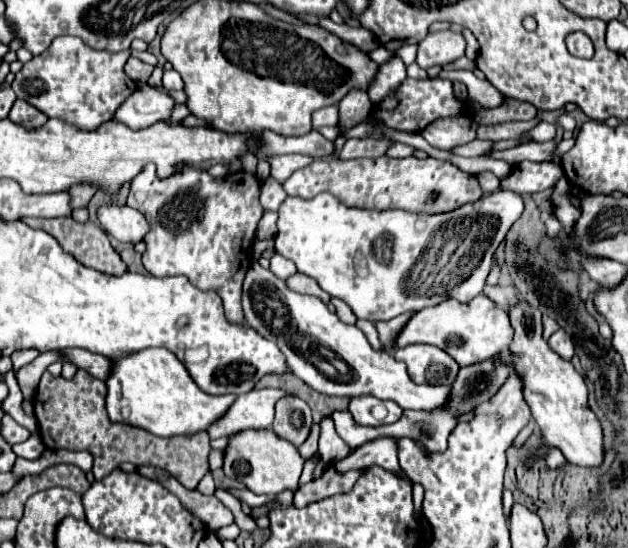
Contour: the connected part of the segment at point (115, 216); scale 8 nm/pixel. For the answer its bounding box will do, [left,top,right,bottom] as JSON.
[97,205,149,243]

